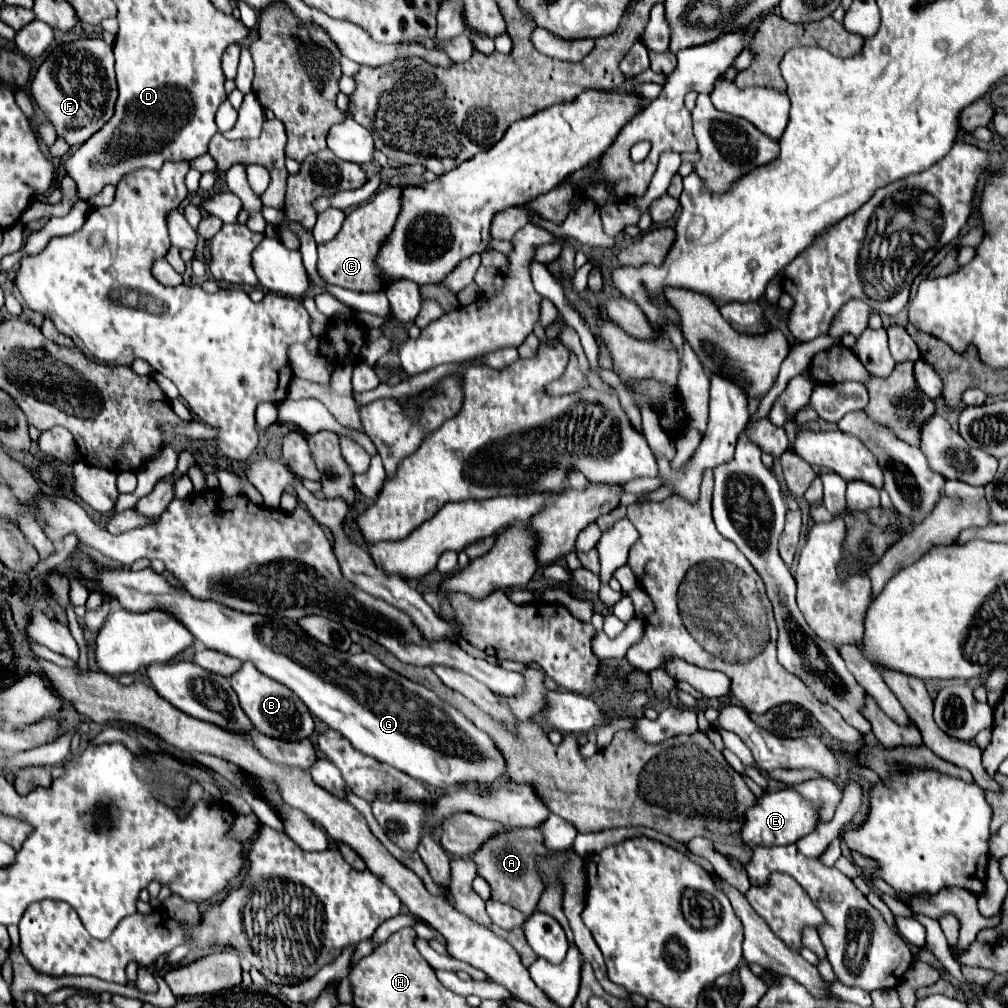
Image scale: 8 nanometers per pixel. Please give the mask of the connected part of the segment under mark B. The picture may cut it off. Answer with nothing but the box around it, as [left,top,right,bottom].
[230,662,314,740]

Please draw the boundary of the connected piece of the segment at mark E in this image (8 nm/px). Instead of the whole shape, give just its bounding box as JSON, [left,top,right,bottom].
[738,788,816,846]

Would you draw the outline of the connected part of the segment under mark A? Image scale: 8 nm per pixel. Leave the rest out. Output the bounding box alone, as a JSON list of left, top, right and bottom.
[472,828,544,916]

